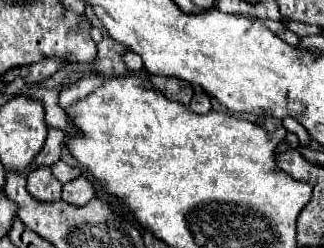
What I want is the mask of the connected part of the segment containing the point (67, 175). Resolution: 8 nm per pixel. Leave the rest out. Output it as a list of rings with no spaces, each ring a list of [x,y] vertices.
[[[57,162],[57,164],[53,164],[53,174],[55,174],[55,178],[59,180],[59,182],[71,182],[71,180],[75,180],[75,178],[79,178],[81,176],[81,170],[79,168],[75,168],[75,166],[69,166],[69,164],[65,164],[65,162]]]

